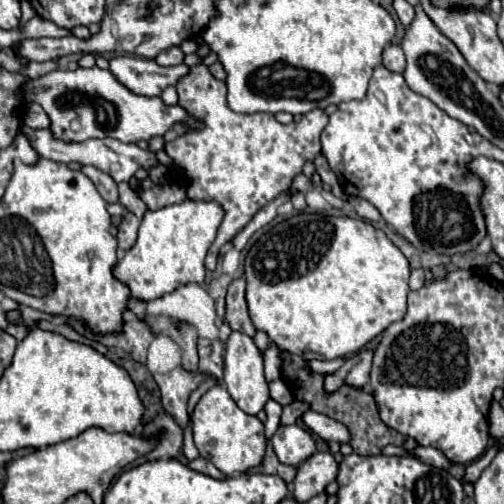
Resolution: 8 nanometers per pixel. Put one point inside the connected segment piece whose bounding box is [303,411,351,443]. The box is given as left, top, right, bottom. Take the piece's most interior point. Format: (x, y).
(329, 429)

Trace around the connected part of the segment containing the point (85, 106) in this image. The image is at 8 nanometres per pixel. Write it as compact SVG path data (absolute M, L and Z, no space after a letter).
M97 65L91 69L79 67L75 71L55 69L25 83L23 91L27 101L35 101L45 109L51 119L53 135L63 141L81 143L93 137L113 137L123 143L139 143L141 139L151 141L153 137L163 137L177 123L185 123L187 131L201 129L201 121L185 113L185 107L179 103L167 105L161 97L141 97L125 89L109 69L99 69Z

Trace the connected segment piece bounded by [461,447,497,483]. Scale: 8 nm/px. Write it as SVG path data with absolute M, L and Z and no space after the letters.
M495 447L487 449L487 451L491 451L491 453L485 453L481 459L477 459L477 461L473 461L473 463L469 463L469 465L465 467L465 475L463 475L461 483L475 483L475 481L479 479L479 475L483 473L483 469L485 469L485 467L493 461L493 457L497 455L497 449L495 449Z

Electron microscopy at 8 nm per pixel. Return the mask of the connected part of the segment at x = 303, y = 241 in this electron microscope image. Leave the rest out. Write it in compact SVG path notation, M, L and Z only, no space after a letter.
M299 213L295 217L289 217L269 229L265 235L259 237L259 241L249 249L245 257L245 279L247 279L247 305L251 321L257 329L265 331L273 343L277 343L283 351L289 351L293 355L301 355L303 359L335 359L345 357L351 353L357 353L363 349L371 339L375 339L379 333L383 333L393 321L401 321L407 309L407 295L409 295L409 261L401 253L401 249L377 227L363 219L349 219L349 217L327 217L317 213Z

